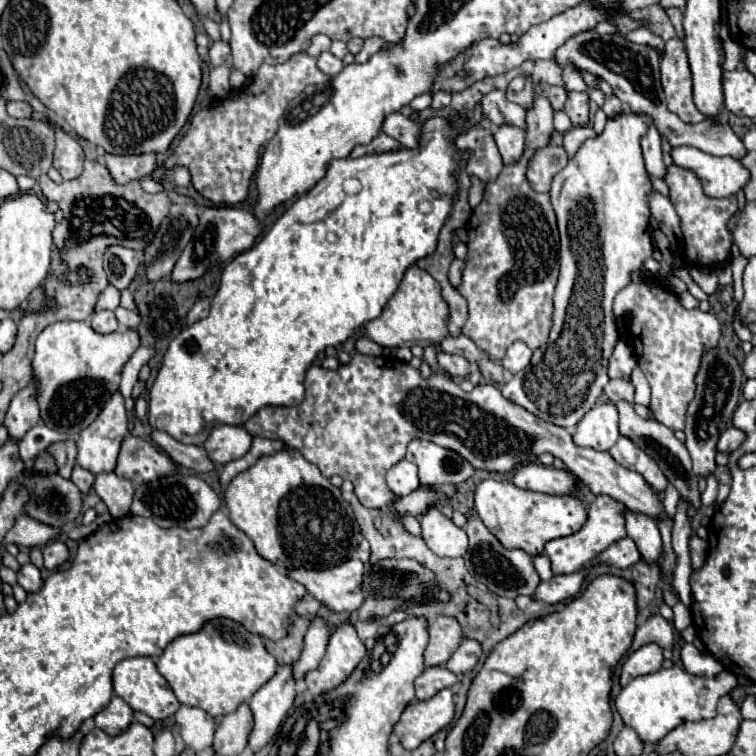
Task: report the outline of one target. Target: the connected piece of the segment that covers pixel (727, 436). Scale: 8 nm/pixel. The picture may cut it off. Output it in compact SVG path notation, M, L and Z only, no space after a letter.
M729 427L725 433L721 433L719 443L717 443L717 451L731 453L731 451L735 451L743 441L745 441L745 431L735 429L735 427Z

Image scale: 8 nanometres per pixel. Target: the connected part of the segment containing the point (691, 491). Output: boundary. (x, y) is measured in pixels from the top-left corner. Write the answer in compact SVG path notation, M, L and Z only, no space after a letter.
M617 401L615 403L617 411L619 411L619 433L623 437L629 437L639 449L645 449L645 453L649 453L649 457L653 457L653 461L657 461L659 469L665 473L667 481L679 491L679 495L689 501L689 505L693 505L695 509L701 507L701 491L699 491L699 477L693 473L691 469L691 457L689 451L685 449L685 445L673 435L673 431L669 427L665 427L663 423L655 421L655 419L643 419L635 413L633 405L627 401Z

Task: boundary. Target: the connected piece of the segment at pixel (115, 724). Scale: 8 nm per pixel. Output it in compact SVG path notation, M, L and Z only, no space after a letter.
M117 695L111 697L111 703L95 715L95 725L109 735L123 733L133 723L133 709Z

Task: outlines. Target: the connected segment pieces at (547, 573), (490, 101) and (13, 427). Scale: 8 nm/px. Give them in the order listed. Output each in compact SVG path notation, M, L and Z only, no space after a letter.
M537 555L537 557L533 557L533 563L535 563L535 569L537 569L541 581L549 581L549 579L553 577L551 565L549 565L549 557L547 557L547 555Z
M493 89L487 95L483 95L481 107L483 107L483 113L495 125L509 123L509 125L515 125L521 129L525 127L525 109L507 101L505 91L501 91L501 89Z
M31 381L25 389L21 389L5 415L5 427L13 439L21 439L31 427L39 423L39 405L37 405L37 383Z

